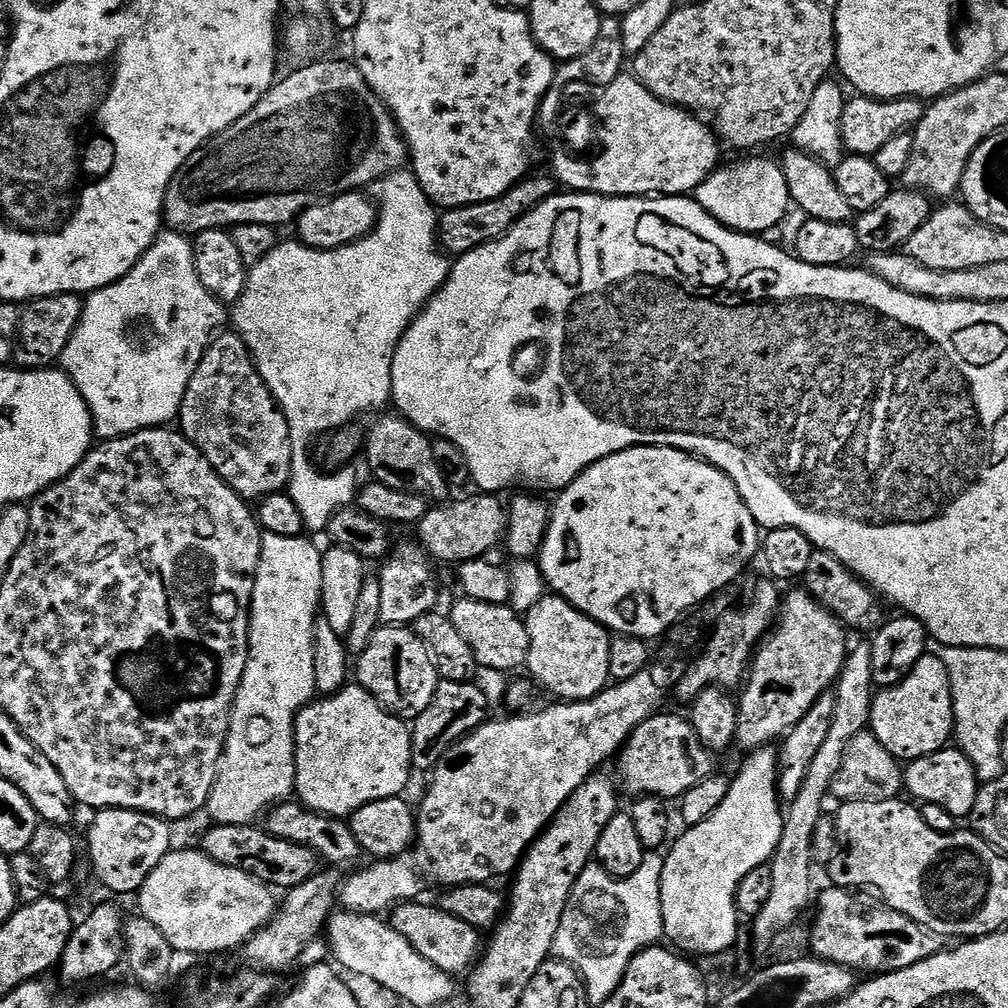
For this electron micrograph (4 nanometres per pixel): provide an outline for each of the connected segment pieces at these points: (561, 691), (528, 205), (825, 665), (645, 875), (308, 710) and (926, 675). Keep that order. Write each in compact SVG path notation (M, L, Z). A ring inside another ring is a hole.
M546 594L526 613L530 648L526 672L539 687L553 692L564 702L589 700L610 684L610 642L608 629L578 611L561 596Z
M551 174L545 176L529 175L515 184L506 194L498 198L490 198L490 202L478 202L461 208L449 208L438 220L438 244L449 257L465 256L483 244L494 242L506 235L513 226L528 212L532 212L542 202L557 195L558 185L556 177Z
M807 590L799 591L792 592L789 596L787 593L783 597L782 611L772 631L761 640L760 647L756 649L748 675L742 684L744 693L739 693L738 696L740 717L736 744L748 748L747 750L763 748L776 742L772 740L779 741L794 725L802 722L810 706L814 706L814 702L818 702L818 698L822 698L822 694L835 685L850 651L849 633L840 619L822 607Z
M645 855L642 866L629 876L612 876L599 863L589 864L578 878L558 934L552 947L555 959L565 960L584 979L588 1003L603 1006L606 998L618 990L630 962L644 948L661 943L664 919L660 901L660 879L664 869L664 856Z
M349 683L339 692L335 692L333 696L313 699L296 715L296 786L294 792L299 803L306 805L310 810L327 816L351 817L352 812L364 806L366 802L378 802L382 798L401 795L411 776L414 776L414 769L412 766L412 734L409 725L399 716L394 716L384 709L366 689L360 687L359 683Z
M925 654L902 682L892 688L881 688L872 697L870 730L901 762L940 751L953 739L955 722L950 674L937 656L931 654Z

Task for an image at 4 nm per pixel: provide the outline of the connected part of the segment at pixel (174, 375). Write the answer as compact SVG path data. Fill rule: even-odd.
M171 230L161 231L156 241L150 246L150 250L146 250L144 257L134 266L134 270L130 270L130 274L126 274L110 286L100 288L96 292L87 293L82 318L78 322L66 350L60 355L58 364L63 372L72 379L74 386L78 386L78 390L92 415L92 426L95 435L101 441L116 440L120 436L129 436L135 432L141 432L143 428L159 428L171 425L180 415L180 407L182 406L182 398L186 394L186 386L190 386L190 378L194 378L194 370L198 366L198 362L202 362L202 354L208 349L213 336L221 331L222 325L220 323L226 320L225 305L212 296L210 290L199 280L192 246L193 241L181 233Z

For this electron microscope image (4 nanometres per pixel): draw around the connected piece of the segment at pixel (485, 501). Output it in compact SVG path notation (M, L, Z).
M475 494L437 503L429 507L426 518L418 525L418 543L433 561L459 566L471 560L487 557L495 544L504 539L504 527L508 521L505 501L496 494Z

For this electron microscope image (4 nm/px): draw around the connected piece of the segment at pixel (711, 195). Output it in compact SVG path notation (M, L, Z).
M760 154L753 156L756 156L753 160L740 160L737 164L725 163L717 168L699 184L694 193L696 203L733 232L760 234L779 225L790 209L788 183L783 167L777 161L775 164L772 160L763 160Z

